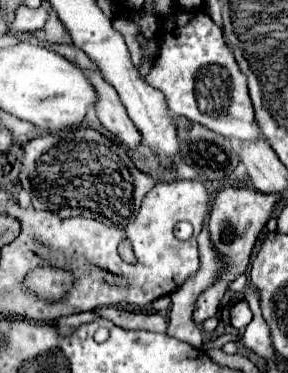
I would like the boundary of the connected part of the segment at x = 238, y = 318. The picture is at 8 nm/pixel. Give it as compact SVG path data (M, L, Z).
M239 300L229 308L229 322L233 328L245 328L251 322L251 310L245 300Z

